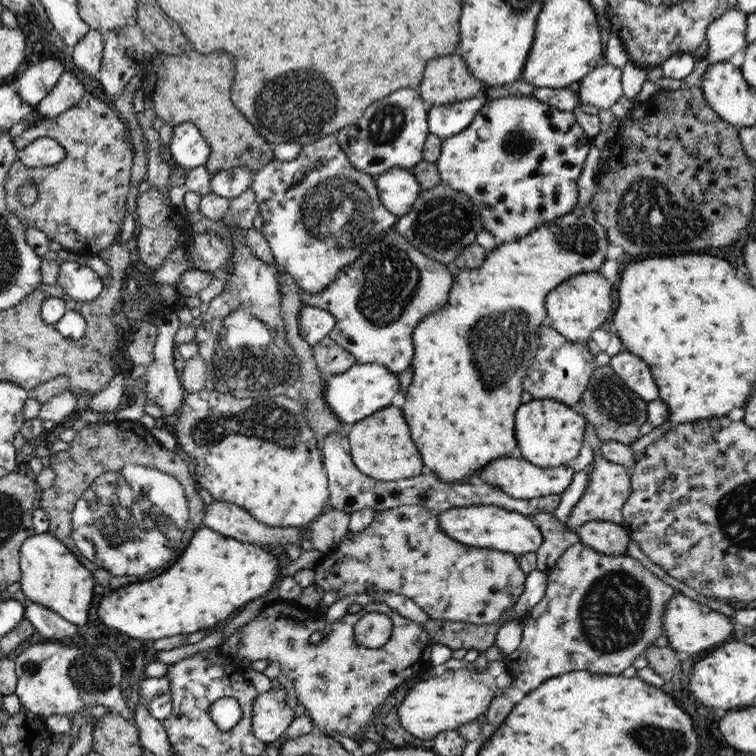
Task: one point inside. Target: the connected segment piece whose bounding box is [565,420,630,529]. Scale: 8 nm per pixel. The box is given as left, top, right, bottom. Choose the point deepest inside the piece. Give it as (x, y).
(608, 484)

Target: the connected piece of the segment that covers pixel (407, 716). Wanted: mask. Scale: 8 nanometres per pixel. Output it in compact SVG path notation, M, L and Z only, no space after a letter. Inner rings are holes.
M501 661L488 662L480 672L472 669L441 670L433 679L418 678L407 690L397 710L399 725L417 739L432 739L439 732L456 730L463 724L477 722L490 708L492 701L502 693L506 694L511 676Z

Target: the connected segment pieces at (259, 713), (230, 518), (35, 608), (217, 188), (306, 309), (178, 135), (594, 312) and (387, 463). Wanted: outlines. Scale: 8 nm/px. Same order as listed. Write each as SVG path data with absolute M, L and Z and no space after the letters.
M270 689L252 703L251 733L265 746L280 743L294 718L294 710L287 706L285 696L286 692Z
M213 499L209 506L204 505L202 524L223 536L233 536L235 540L245 540L263 547L265 551L277 544L285 548L287 543L298 544L302 535L296 527L273 528L259 524L242 508L228 502Z
M23 599L23 616L27 619L43 639L67 642L75 636L77 626L63 620L57 613L51 612L48 608L35 604L33 601Z
M245 166L221 170L211 175L208 183L210 194L221 196L227 200L236 198L249 188L253 174Z
M305 304L299 308L299 312L299 336L303 337L309 346L314 347L335 327L333 316L325 309Z
M181 122L173 125L172 129L171 142L168 144L172 160L187 170L205 164L211 150L197 127L190 122Z
M595 272L571 276L557 284L557 288L547 292L544 300L546 316L551 322L551 328L557 331L563 339L573 343L585 343L590 334L607 320L611 310L612 285L603 275Z
M392 405L380 408L349 426L351 430L347 432L347 450L360 473L380 481L409 479L419 474L421 460L409 438L410 430L400 408Z

